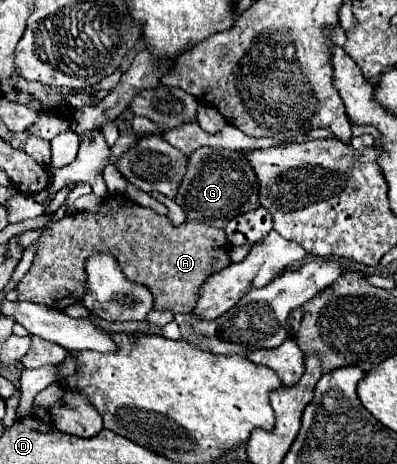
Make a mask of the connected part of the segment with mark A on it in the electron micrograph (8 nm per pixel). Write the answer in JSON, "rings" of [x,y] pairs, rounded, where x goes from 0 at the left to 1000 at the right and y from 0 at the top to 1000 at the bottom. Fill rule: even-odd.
{"rings":[[[267,420],[257,446],[242,459],[227,455],[196,455],[181,463],[156,468],[151,476],[121,485],[111,502],[81,524],[91,528],[86,563],[60,601],[40,614],[45,649],[81,649],[101,657],[121,657],[131,666],[161,670],[171,657],[202,653],[217,636],[217,558],[237,545],[277,545],[297,563],[307,588],[317,601],[363,614],[378,623],[388,640],[388,666],[428,670],[428,675],[484,675],[489,662],[489,636],[529,597],[534,588],[559,584],[584,567],[579,537],[584,528],[569,515],[569,502],[559,494],[529,489],[519,481],[489,481],[469,476],[453,489],[433,489],[428,476],[413,463],[398,463],[393,455],[358,446],[348,438],[332,438],[317,420]]]}

